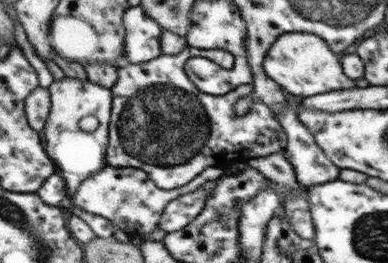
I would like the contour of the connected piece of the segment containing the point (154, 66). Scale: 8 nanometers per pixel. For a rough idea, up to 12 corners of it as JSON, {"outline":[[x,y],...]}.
{"outline":[[186,46],[118,67],[108,166],[160,188],[222,159],[280,152],[265,103],[240,84],[200,91],[190,58],[232,69],[228,51]]}

